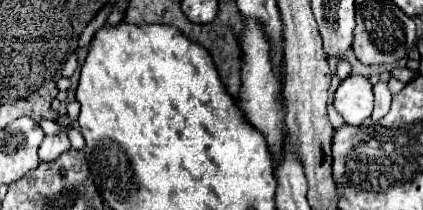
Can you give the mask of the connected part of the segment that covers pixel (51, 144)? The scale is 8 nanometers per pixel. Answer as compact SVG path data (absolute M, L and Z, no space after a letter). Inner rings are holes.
M53 135L53 137L45 137L41 147L39 147L39 159L41 161L55 161L61 153L65 153L69 149L69 139L65 135Z

